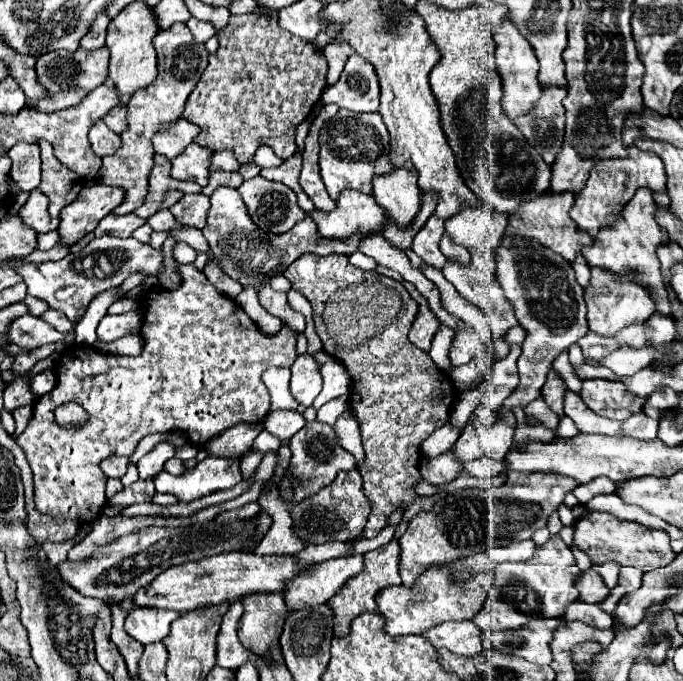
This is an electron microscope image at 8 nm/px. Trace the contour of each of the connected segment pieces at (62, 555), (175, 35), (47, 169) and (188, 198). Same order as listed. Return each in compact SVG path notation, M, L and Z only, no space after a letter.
M76 536L70 540L64 541L64 543L42 543L42 549L44 549L44 553L46 553L48 561L50 561L50 563L54 563L54 565L58 565L58 563L66 561L68 551L70 551L70 549L75 545L75 537Z
M176 23L166 31L158 31L154 37L154 47L158 53L158 77L148 85L138 89L128 101L128 127L120 133L122 147L102 159L102 167L98 173L100 183L108 183L114 187L126 189L126 199L120 207L114 209L116 215L134 213L138 205L144 203L148 193L148 175L150 167L154 167L154 147L152 137L166 125L178 121L186 107L186 99L200 81L202 71L208 63L208 51L202 43L196 43L190 29L184 23Z
M40 139L38 145L42 149L42 183L38 185L38 189L48 195L50 199L48 211L50 215L56 217L60 215L62 207L66 207L78 197L80 189L84 187L84 181L78 173L70 171L56 159L50 141Z
M198 193L198 195L184 195L176 205L170 207L170 213L178 223L202 229L206 225L208 209L210 199L204 193Z

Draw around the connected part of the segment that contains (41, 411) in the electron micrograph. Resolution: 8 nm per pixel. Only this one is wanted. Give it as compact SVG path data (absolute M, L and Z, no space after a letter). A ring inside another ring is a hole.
M180 265L178 271L182 277L182 285L178 289L146 291L142 299L142 333L148 333L148 341L138 357L102 355L94 347L84 345L72 345L58 357L56 387L38 397L28 427L16 439L34 473L34 503L36 511L42 515L72 519L82 525L100 519L106 503L106 477L98 467L100 461L114 453L134 453L140 439L150 433L180 431L190 443L202 447L238 423L262 423L266 419L270 411L270 395L260 377L268 367L292 367L298 357L296 333L284 325L280 333L264 335L256 323L232 299L218 293L196 267ZM68 401L74 401L88 411L90 419L82 429L64 429L54 423L54 409Z

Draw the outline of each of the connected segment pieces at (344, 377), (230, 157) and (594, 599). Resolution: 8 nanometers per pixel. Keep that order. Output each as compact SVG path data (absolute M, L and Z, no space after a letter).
M328 359L320 371L322 371L324 387L312 405L314 409L320 409L330 399L350 393L350 375L346 373L344 365L338 359Z
M232 149L222 151L222 155L212 155L212 165L210 169L224 169L224 171L238 171L240 163L234 157Z
M592 569L582 571L578 575L578 583L574 583L574 585L580 591L580 599L586 603L600 603L610 593L610 589L606 589L602 579Z

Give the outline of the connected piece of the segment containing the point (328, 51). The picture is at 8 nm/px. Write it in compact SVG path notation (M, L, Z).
M332 43L326 49L322 49L326 61L328 61L328 73L326 73L326 83L334 85L342 73L342 67L346 63L346 55L352 55L352 47L346 43Z

